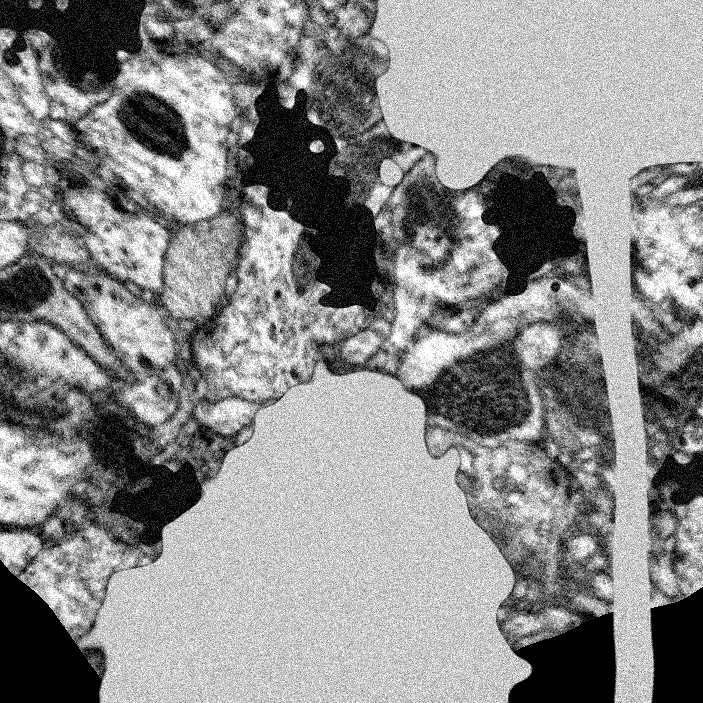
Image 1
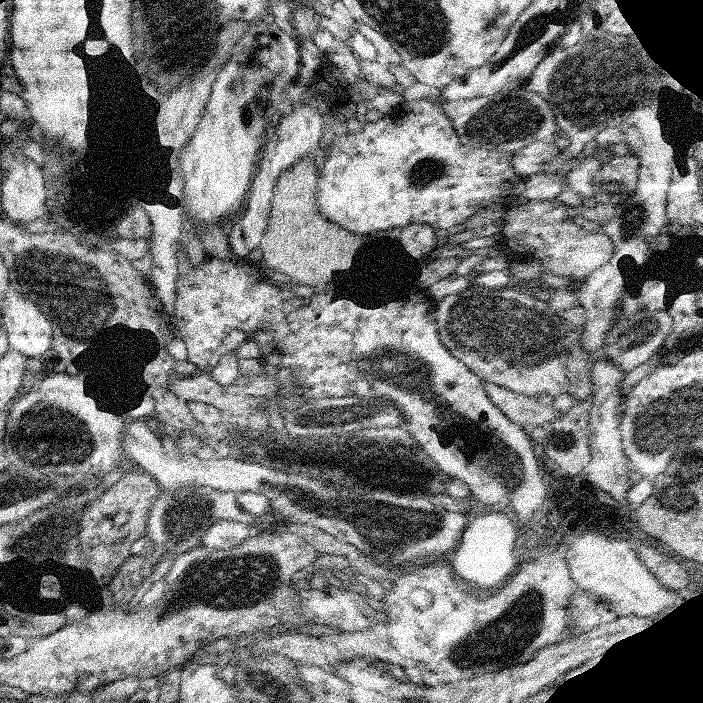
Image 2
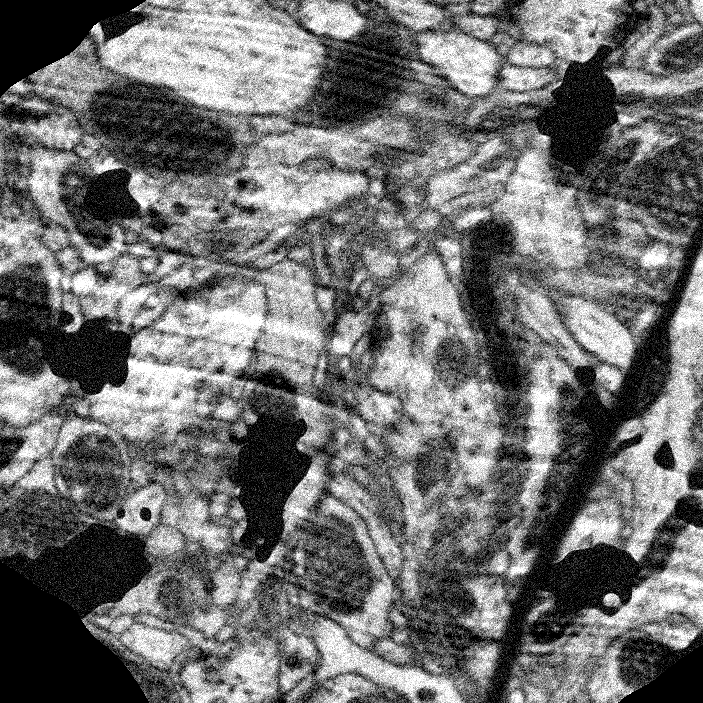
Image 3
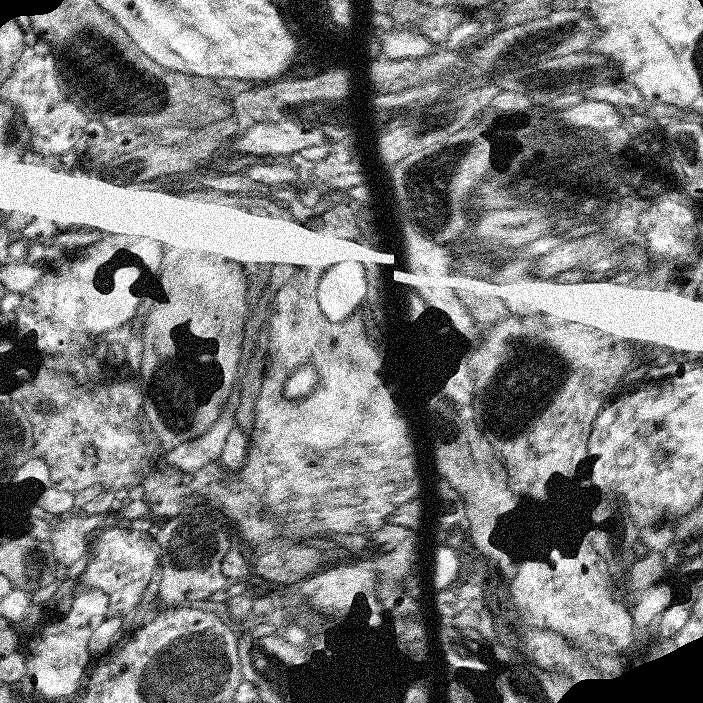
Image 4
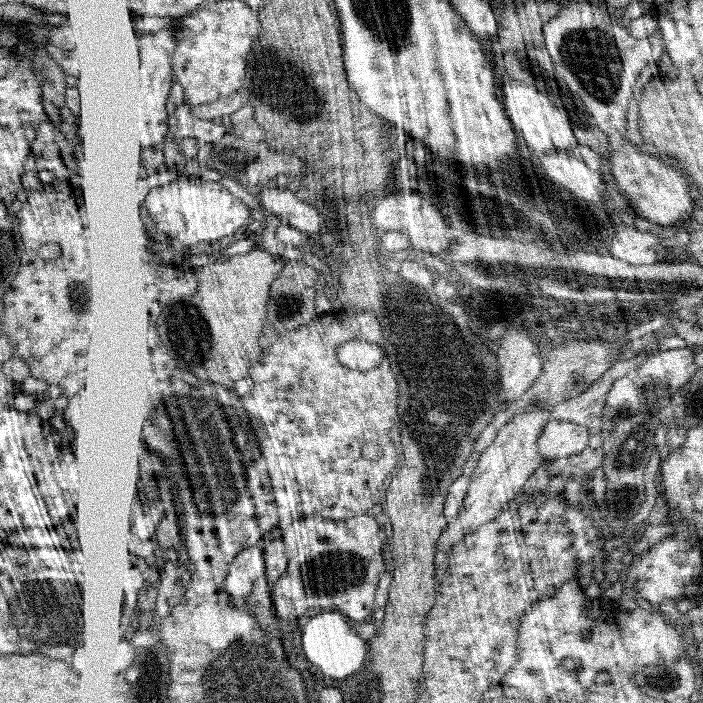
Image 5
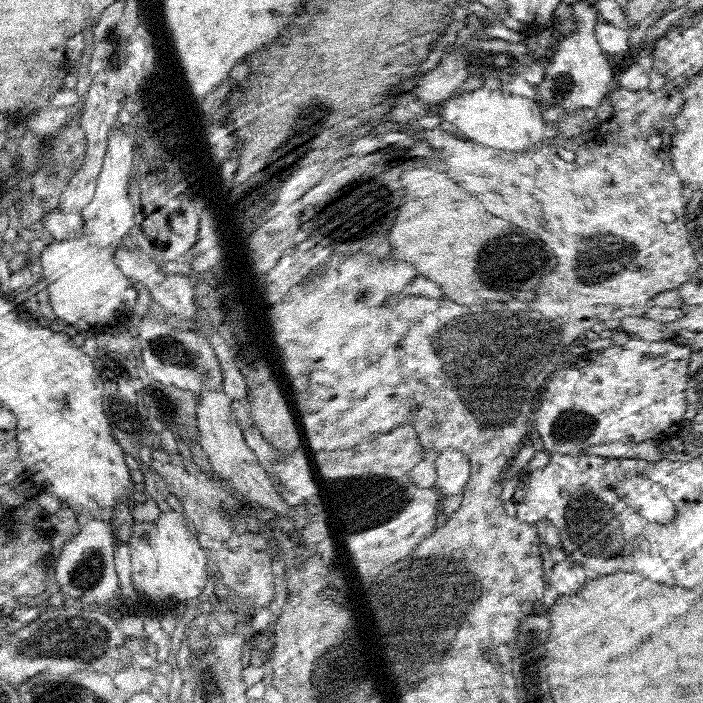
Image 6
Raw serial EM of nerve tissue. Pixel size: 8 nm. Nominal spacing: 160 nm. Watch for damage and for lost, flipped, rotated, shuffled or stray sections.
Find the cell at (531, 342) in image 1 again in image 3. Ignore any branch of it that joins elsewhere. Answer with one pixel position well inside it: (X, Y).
(599, 332)

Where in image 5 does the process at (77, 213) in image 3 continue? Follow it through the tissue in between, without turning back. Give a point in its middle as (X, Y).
(148, 91)

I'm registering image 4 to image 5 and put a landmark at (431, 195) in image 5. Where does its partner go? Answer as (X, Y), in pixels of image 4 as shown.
(314, 117)

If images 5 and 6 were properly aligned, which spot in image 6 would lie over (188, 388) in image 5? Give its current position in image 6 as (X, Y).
(512, 310)

